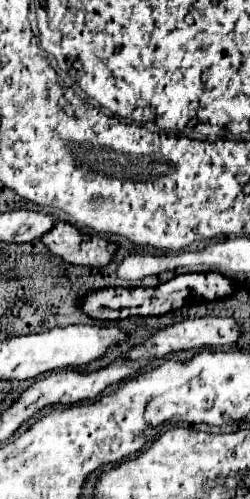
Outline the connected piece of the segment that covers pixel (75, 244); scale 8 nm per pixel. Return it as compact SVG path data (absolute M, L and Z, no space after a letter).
M66 221L56 223L52 231L42 237L42 241L54 255L62 257L64 261L90 267L106 267L118 249L116 243L100 235L82 233L78 227Z

